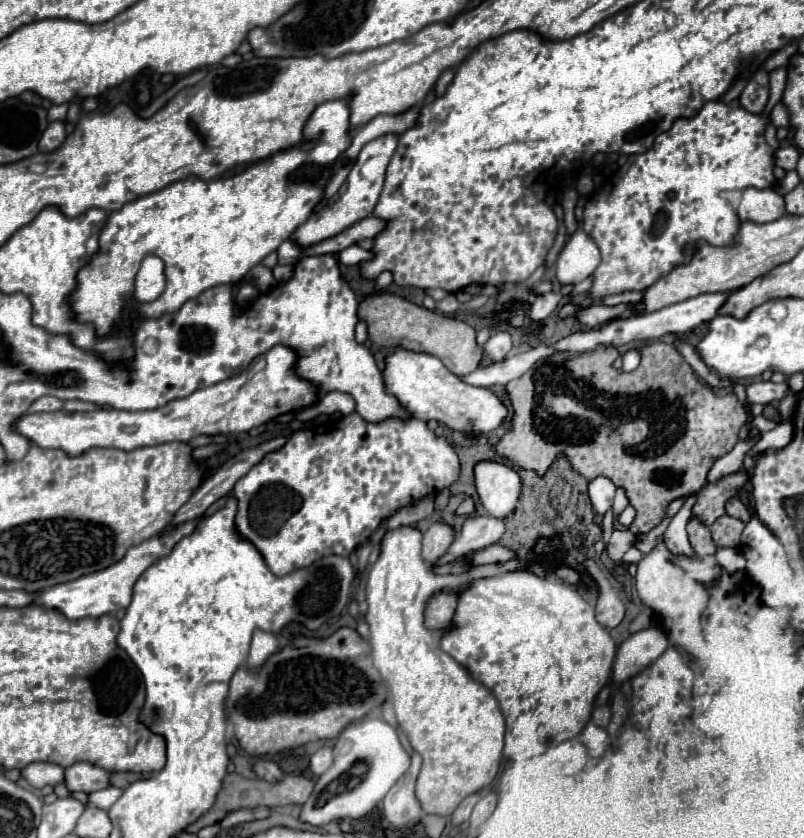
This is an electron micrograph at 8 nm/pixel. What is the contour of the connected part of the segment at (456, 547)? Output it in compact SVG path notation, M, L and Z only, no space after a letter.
M467 516L457 540L449 546L449 550L433 566L443 566L449 562L455 562L457 558L465 558L477 550L483 550L483 548L495 544L505 532L505 522L507 522L505 518Z

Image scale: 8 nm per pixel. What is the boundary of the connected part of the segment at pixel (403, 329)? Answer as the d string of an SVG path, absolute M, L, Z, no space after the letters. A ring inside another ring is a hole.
M395 294L367 296L359 304L359 318L367 322L369 340L373 344L377 342L377 346L383 346L383 348L403 346L407 350L415 350L415 352L419 350L425 354L433 354L451 372L457 370L455 374L459 374L459 376L477 370L483 360L483 346L477 344L477 340L475 340L477 334L469 324L465 324L461 320L453 320L453 318L437 314L437 312L429 312Z

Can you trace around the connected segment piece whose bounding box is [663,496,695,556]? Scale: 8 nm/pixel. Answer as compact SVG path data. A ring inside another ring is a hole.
M691 496L691 498L687 500L687 504L675 514L675 518L669 522L669 528L667 528L667 532L665 532L663 542L667 544L667 548L669 548L673 554L685 554L685 556L693 556L693 554L695 554L693 548L691 548L691 544L689 544L689 540L687 540L687 530L685 530L687 518L689 518L689 514L691 514L691 506L693 506L693 504L695 504L695 496Z

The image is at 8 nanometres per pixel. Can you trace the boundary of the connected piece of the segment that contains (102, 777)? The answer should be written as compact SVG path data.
M75 762L65 768L65 786L71 792L95 792L109 786L109 772L89 762Z

